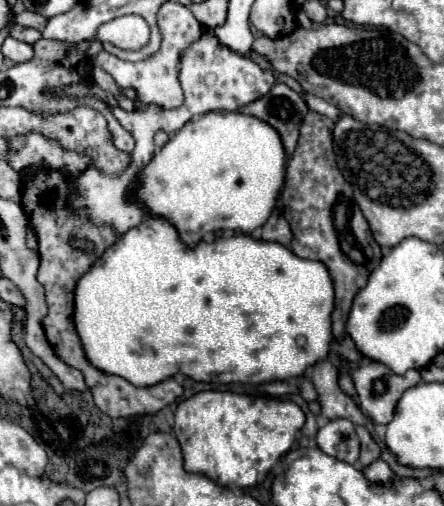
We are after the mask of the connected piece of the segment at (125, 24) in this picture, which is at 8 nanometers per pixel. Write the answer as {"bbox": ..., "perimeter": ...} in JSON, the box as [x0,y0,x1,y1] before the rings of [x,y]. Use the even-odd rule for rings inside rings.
{"bbox":[96,16,150,50],"perimeter":[[[120,16],[98,28],[96,40],[112,42],[120,48],[138,50],[148,42],[150,28],[142,16]]]}

